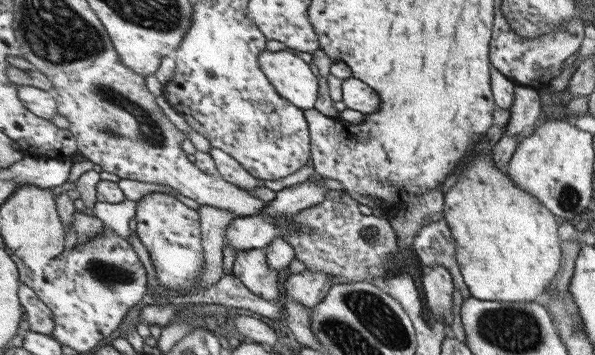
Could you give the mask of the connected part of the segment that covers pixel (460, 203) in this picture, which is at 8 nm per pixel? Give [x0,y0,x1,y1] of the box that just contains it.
[443,153,561,301]

